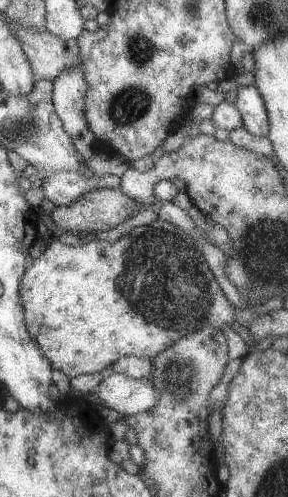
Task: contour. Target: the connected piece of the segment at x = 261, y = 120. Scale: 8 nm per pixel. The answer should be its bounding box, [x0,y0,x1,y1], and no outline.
[235,85,270,139]

